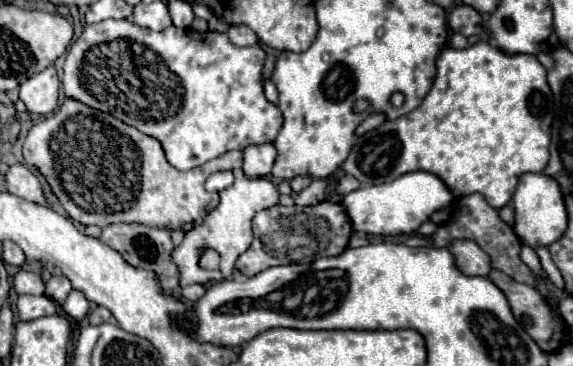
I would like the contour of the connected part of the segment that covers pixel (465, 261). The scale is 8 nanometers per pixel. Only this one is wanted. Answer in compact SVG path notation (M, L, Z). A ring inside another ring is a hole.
M453 240L449 252L453 252L455 264L465 276L487 276L491 270L489 256L473 240Z

